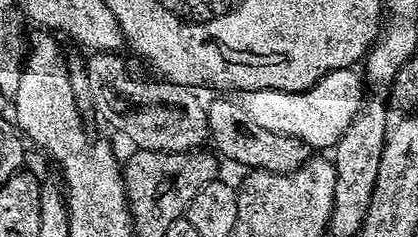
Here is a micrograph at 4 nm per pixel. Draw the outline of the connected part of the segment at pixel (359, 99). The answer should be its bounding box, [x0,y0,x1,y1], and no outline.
[239,68,365,152]

